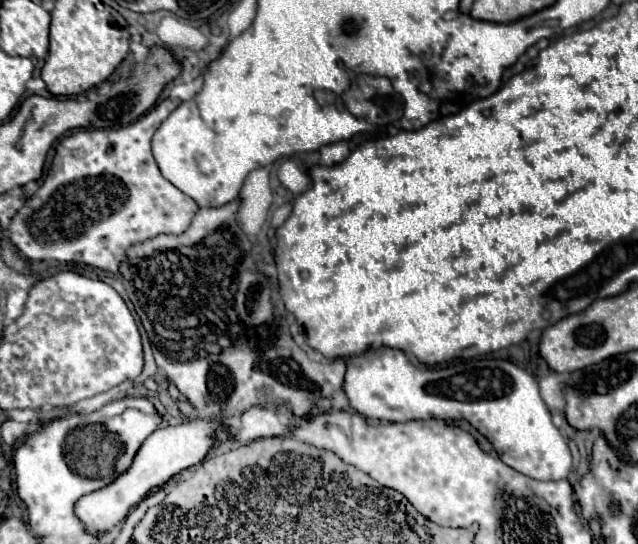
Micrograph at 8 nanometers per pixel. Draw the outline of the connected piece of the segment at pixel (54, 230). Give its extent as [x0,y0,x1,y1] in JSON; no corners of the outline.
[8,98,198,274]

